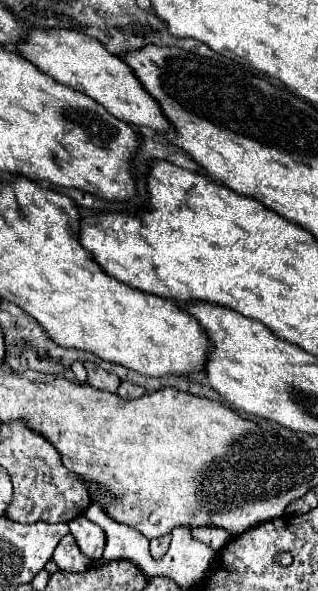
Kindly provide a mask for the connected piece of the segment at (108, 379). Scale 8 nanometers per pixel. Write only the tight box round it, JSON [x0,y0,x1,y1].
[85,361,121,393]

